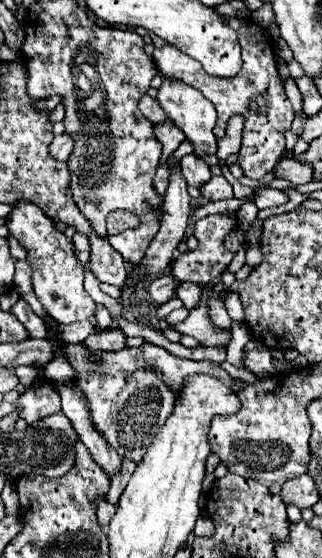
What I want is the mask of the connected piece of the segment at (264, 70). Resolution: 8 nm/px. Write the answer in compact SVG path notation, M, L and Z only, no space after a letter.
M221 16L227 26L231 26L237 36L239 44L243 48L243 68L233 78L219 78L211 76L203 70L203 66L187 56L181 54L179 48L173 48L171 44L165 44L161 48L155 48L153 60L157 64L157 70L171 82L183 82L193 88L197 88L207 100L211 100L217 108L217 124L213 128L215 136L225 134L225 126L229 116L243 114L245 116L245 128L243 128L243 142L239 150L237 164L241 166L243 174L251 180L263 178L267 172L271 172L279 160L285 154L285 132L291 128L293 122L293 108L291 102L283 90L283 82L277 72L275 62L275 50L273 50L273 38L267 34L267 28L257 24L251 18L233 18L233 16Z

